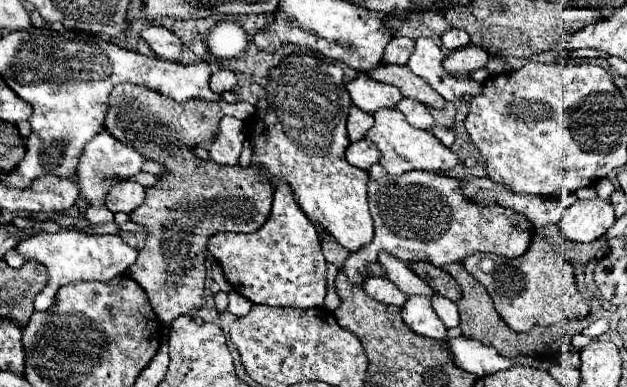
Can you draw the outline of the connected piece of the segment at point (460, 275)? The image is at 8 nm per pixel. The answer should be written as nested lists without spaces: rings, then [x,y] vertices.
[[[447,264],[447,266],[443,266],[443,270],[449,272],[463,290],[463,298],[457,302],[459,316],[461,316],[459,326],[463,330],[463,336],[477,338],[479,342],[493,346],[501,356],[513,358],[513,356],[521,356],[521,354],[539,354],[539,358],[557,360],[561,350],[567,344],[571,344],[571,336],[579,334],[583,328],[587,328],[587,324],[579,324],[579,320],[573,320],[573,322],[559,322],[559,324],[551,324],[551,326],[533,326],[529,332],[521,332],[521,334],[513,332],[513,330],[509,330],[509,326],[505,326],[505,322],[501,322],[487,290],[473,276],[469,276],[469,272],[463,268],[463,264]]]

